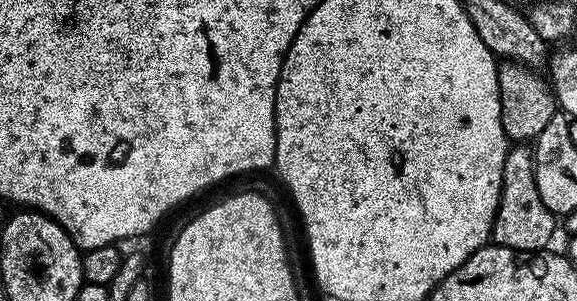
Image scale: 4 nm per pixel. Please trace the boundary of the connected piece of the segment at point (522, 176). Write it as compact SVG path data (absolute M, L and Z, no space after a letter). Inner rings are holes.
M525 144L510 145L501 160L501 199L493 221L492 241L518 252L541 252L548 247L545 245L552 240L556 226L558 229L558 219L539 197L532 149Z

